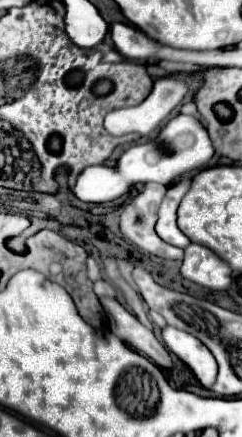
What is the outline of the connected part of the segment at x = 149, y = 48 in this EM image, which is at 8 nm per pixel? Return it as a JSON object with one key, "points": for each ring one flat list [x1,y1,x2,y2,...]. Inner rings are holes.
{"points":[[113,23,111,25,111,39,115,43,115,49,125,59,143,61,147,57,159,57,159,59,175,59,177,61,175,49,153,43,141,31,137,31,125,23]]}

